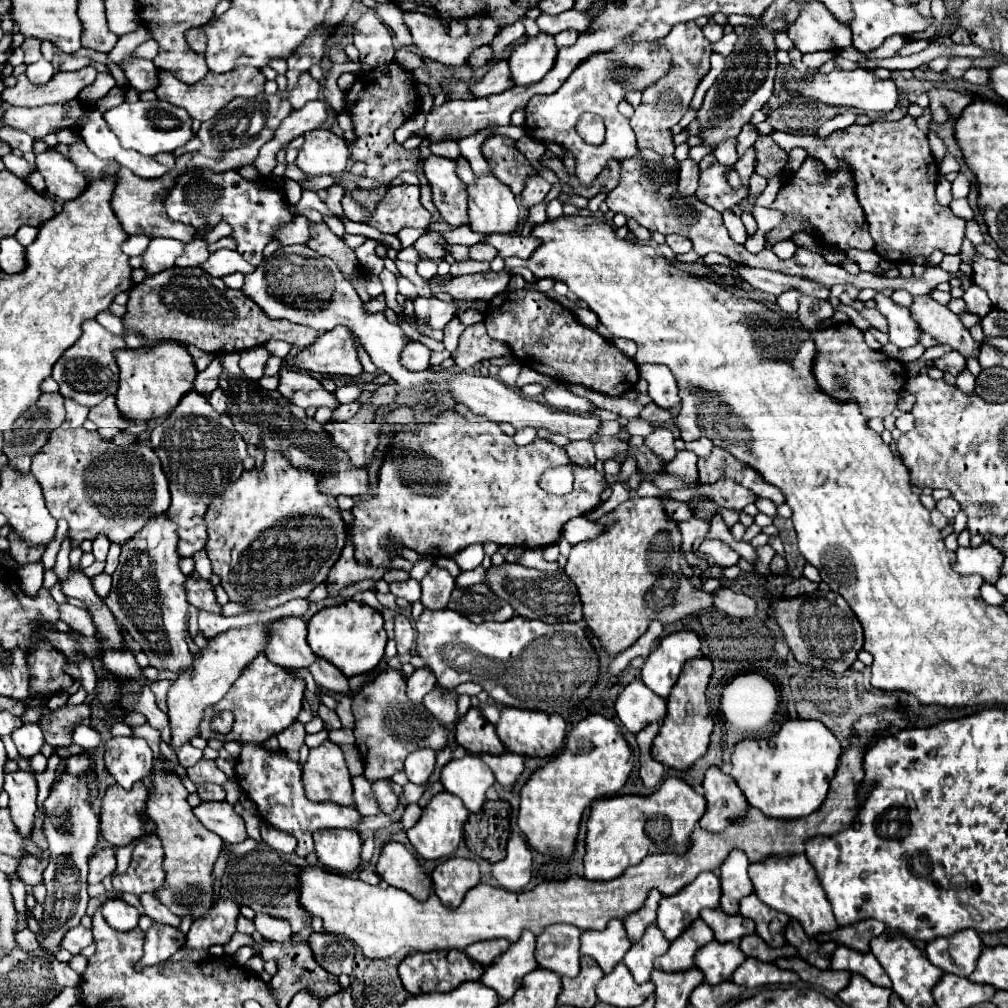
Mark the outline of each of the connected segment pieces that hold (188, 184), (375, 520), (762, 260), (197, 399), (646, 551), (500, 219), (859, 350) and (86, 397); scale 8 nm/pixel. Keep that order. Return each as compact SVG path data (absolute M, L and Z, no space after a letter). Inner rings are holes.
M187 170L179 176L177 186L165 198L165 210L169 218L195 224L195 228L217 226L219 222L231 222L233 238L237 242L237 252L251 264L259 266L263 260L263 248L271 240L273 232L283 224L293 220L293 214L285 202L285 196L271 186L255 186L245 182L239 172L207 172L207 170Z
M445 412L433 424L419 424L421 432L399 432L395 444L389 450L377 484L377 496L363 498L353 508L355 522L349 526L349 538L355 542L355 558L361 564L385 566L393 558L383 552L379 540L391 536L393 540L403 542L407 548L427 554L427 556L453 556L465 550L471 544L495 542L499 546L521 546L521 548L545 548L557 544L567 520L583 516L601 506L601 494L609 488L603 474L595 468L571 466L565 448L549 442L535 440L529 446L517 446L511 436L503 434L497 422L469 422L457 412ZM567 464L573 468L575 484L573 492L565 496L553 496L539 488L539 476L547 468Z
M639 150L635 156L621 160L621 180L619 186L607 194L607 206L613 212L621 212L627 218L633 218L635 222L639 222L643 228L647 228L649 232L659 232L659 234L679 234L683 238L689 238L693 242L693 250L699 254L699 258L703 258L709 252L719 252L739 264L745 266L755 266L755 268L767 268L767 270L775 270L775 272L783 272L783 274L791 274L791 276L807 276L809 280L819 280L821 284L827 286L835 286L835 284L857 284L859 288L875 288L875 290L883 290L883 288L905 288L909 290L913 296L917 294L927 294L931 288L935 288L939 282L949 282L949 280L957 277L960 278L962 273L949 273L941 270L939 266L935 268L925 268L923 278L885 278L885 276L877 276L877 274L867 274L861 272L857 276L847 274L841 266L829 264L821 254L811 252L807 248L797 248L795 256L789 260L781 260L777 258L769 248L761 250L759 254L751 254L747 252L741 244L735 244L729 234L727 228L721 220L721 214L707 206L705 202L701 202L695 196L687 196L687 198L673 198L673 194L677 192L677 180L679 180L679 162L675 160L675 156L659 156L655 150Z
M189 392L183 396L179 406L151 430L151 446L163 464L171 488L167 518L177 524L177 552L181 558L189 558L205 548L207 530L203 516L207 506L243 472L243 460L247 456L245 440L237 434L227 414L215 412L205 396Z
M631 490L631 494L631 500L605 514L605 532L593 542L573 546L565 564L565 574L575 582L581 596L583 620L587 628L599 638L601 648L605 648L609 654L619 654L633 646L639 636L647 632L653 620L659 620L661 624L671 624L713 606L713 593L693 588L691 582L683 576L679 568L681 532L675 522L667 520L659 498L639 498L635 496L635 490Z
M493 174L489 176L481 176L477 178L473 184L467 186L467 194L469 194L469 226L473 232L479 234L511 234L519 230L519 206L515 200L515 194L511 192L511 188L507 184L503 184L501 180L495 180Z
M839 322L825 330L817 330L815 342L819 350L819 356L815 360L815 376L823 392L835 396L837 400L859 400L861 412L867 418L885 418L895 410L907 378L905 368L899 360L893 360L883 352L871 350L865 344L863 332L851 322Z
M87 320L81 326L79 340L63 352L63 356L53 366L53 378L59 382L59 392L65 398L73 398L83 406L97 406L107 396L117 392L119 370L113 358L115 348L123 348L125 342L121 336L111 334L97 320Z

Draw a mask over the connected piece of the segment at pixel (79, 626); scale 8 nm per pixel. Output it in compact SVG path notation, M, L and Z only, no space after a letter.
M61 604L59 612L61 612L61 620L67 626L71 626L75 632L88 637L96 634L91 614L85 608L77 608L77 606L71 606L71 604Z

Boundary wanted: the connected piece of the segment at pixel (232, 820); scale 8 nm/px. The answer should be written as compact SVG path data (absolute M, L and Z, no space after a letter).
M203 802L193 812L199 822L215 832L225 844L239 844L247 838L243 818L227 802Z

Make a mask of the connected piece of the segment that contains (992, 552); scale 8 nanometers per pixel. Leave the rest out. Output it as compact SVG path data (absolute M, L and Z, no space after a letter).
M983 542L979 548L957 548L957 564L955 572L959 574L979 574L989 584L995 584L1001 578L1001 566L1003 566L1003 554L991 546L989 542Z

